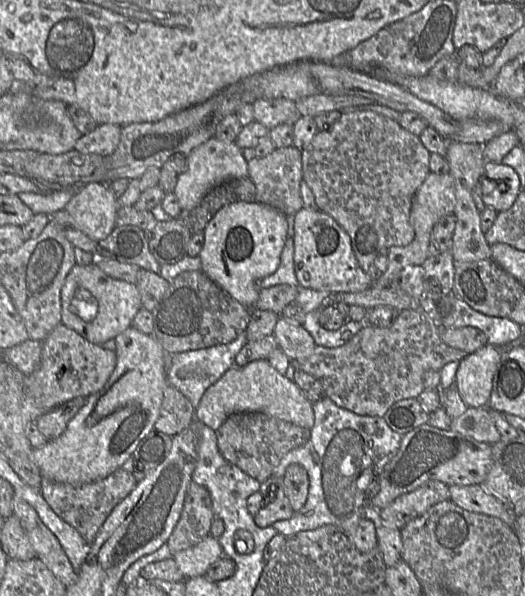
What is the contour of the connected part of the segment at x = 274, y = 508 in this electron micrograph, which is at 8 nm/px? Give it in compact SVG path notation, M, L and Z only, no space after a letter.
M272 476L261 483L259 493L264 498L264 504L254 515L258 527L270 527L276 521L287 520L294 515L295 511L284 492L283 476Z

